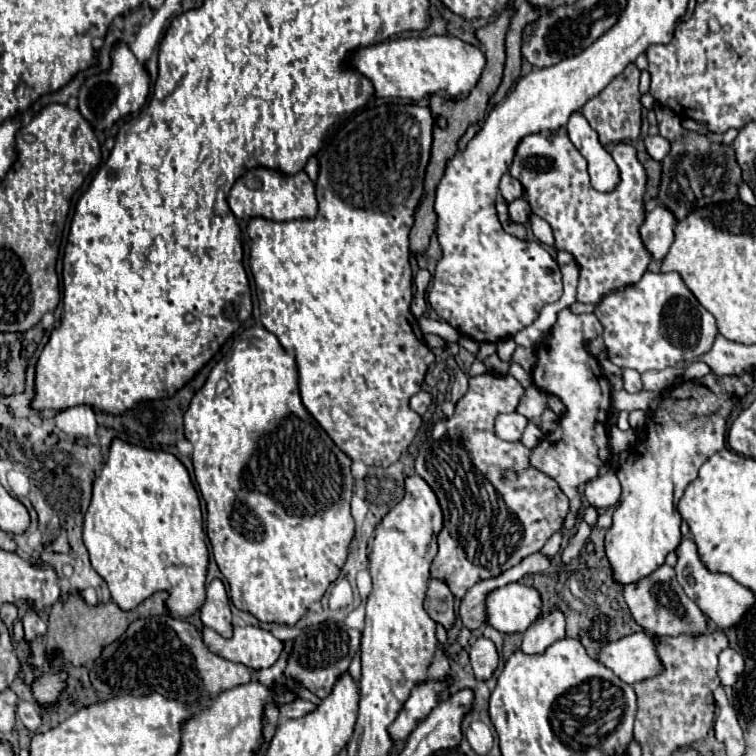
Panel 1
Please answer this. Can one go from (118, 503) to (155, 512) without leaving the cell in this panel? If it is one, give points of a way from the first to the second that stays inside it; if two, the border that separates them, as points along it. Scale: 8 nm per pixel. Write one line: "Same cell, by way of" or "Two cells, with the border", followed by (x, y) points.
Same cell, by way of (136, 506)

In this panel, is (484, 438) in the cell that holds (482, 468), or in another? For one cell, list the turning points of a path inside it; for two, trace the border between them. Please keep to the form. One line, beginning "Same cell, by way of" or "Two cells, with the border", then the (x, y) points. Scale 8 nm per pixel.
Same cell, by way of (474, 452)

